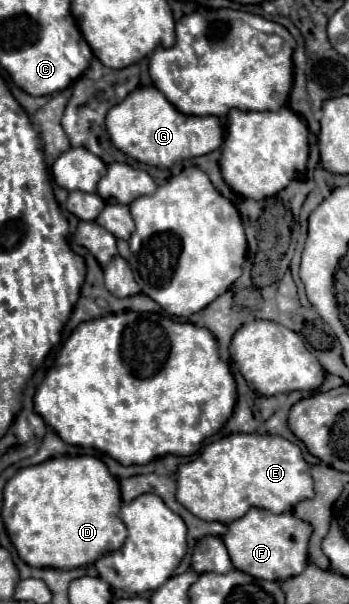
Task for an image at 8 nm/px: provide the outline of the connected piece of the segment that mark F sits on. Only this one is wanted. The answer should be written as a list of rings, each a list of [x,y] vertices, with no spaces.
[[[251,508],[243,518],[233,520],[227,528],[229,530],[223,536],[223,542],[229,550],[233,566],[241,572],[247,572],[249,576],[283,582],[287,578],[301,574],[303,568],[307,566],[311,526],[299,520],[293,512],[271,514],[263,508]]]

